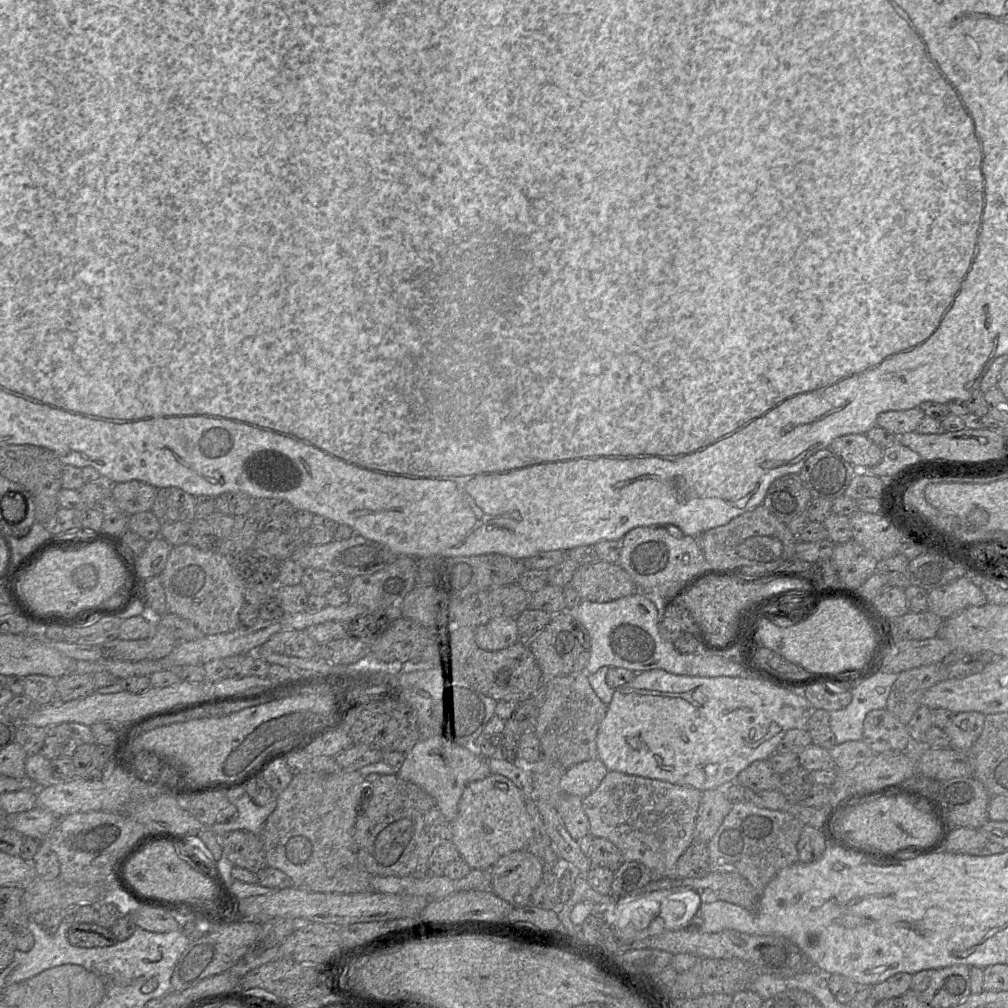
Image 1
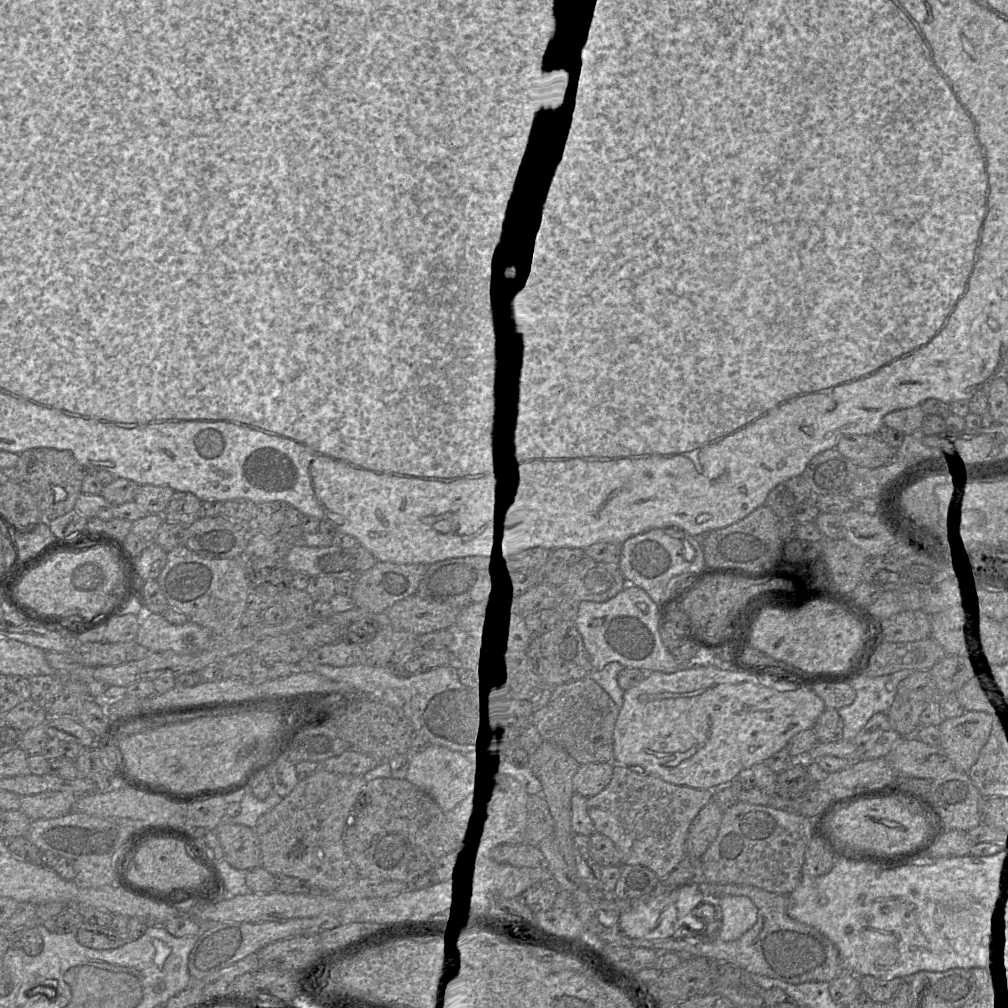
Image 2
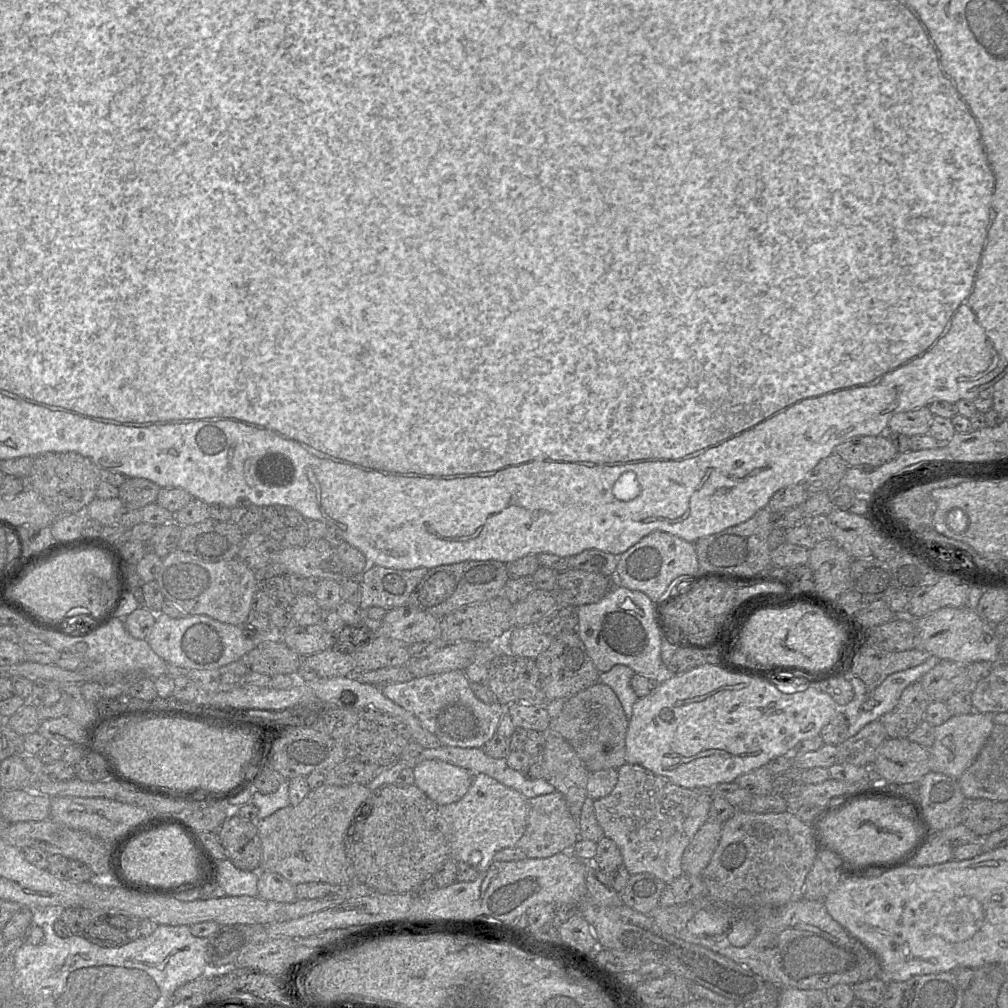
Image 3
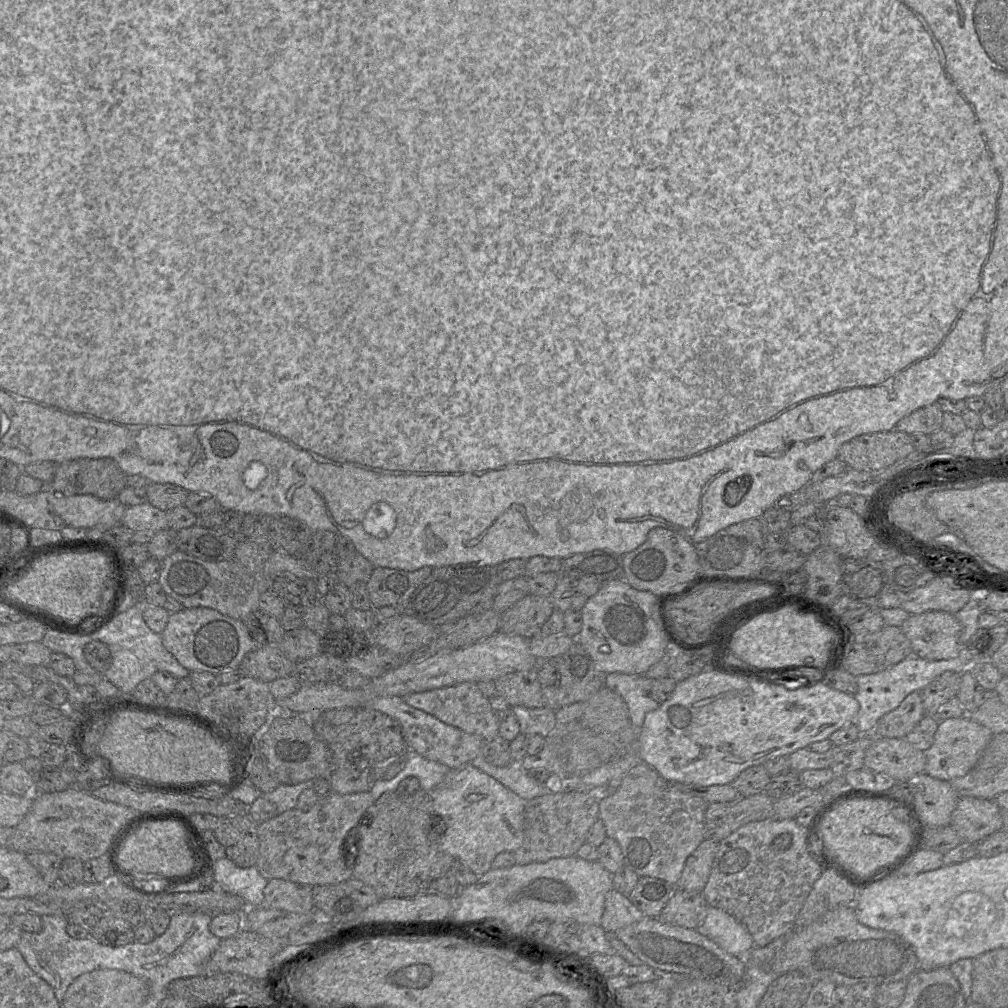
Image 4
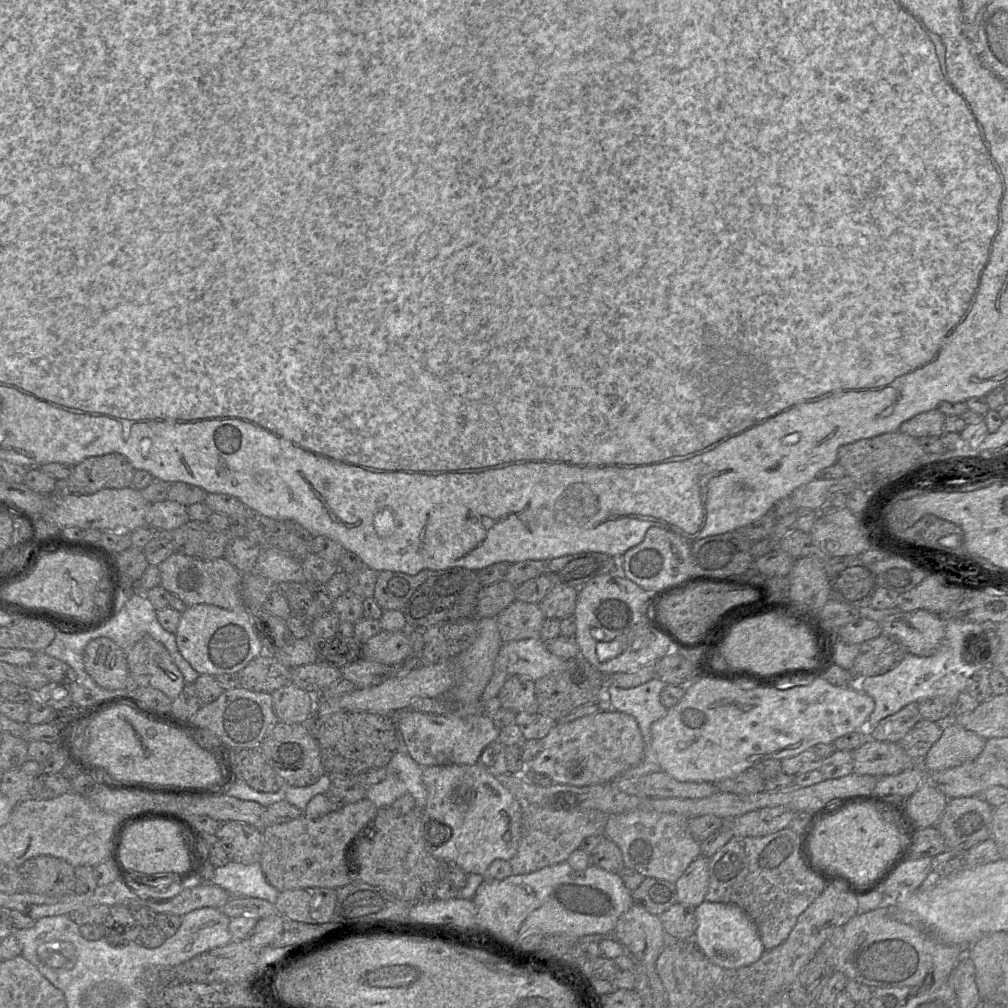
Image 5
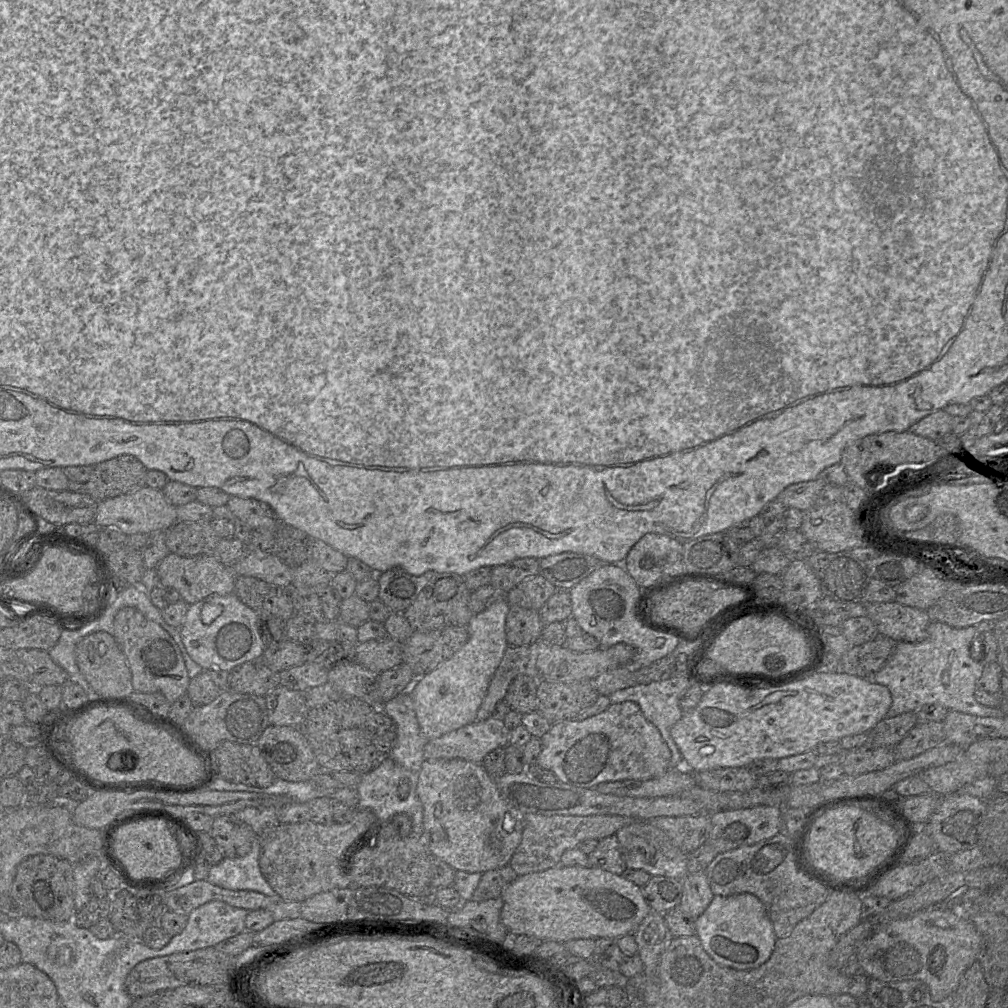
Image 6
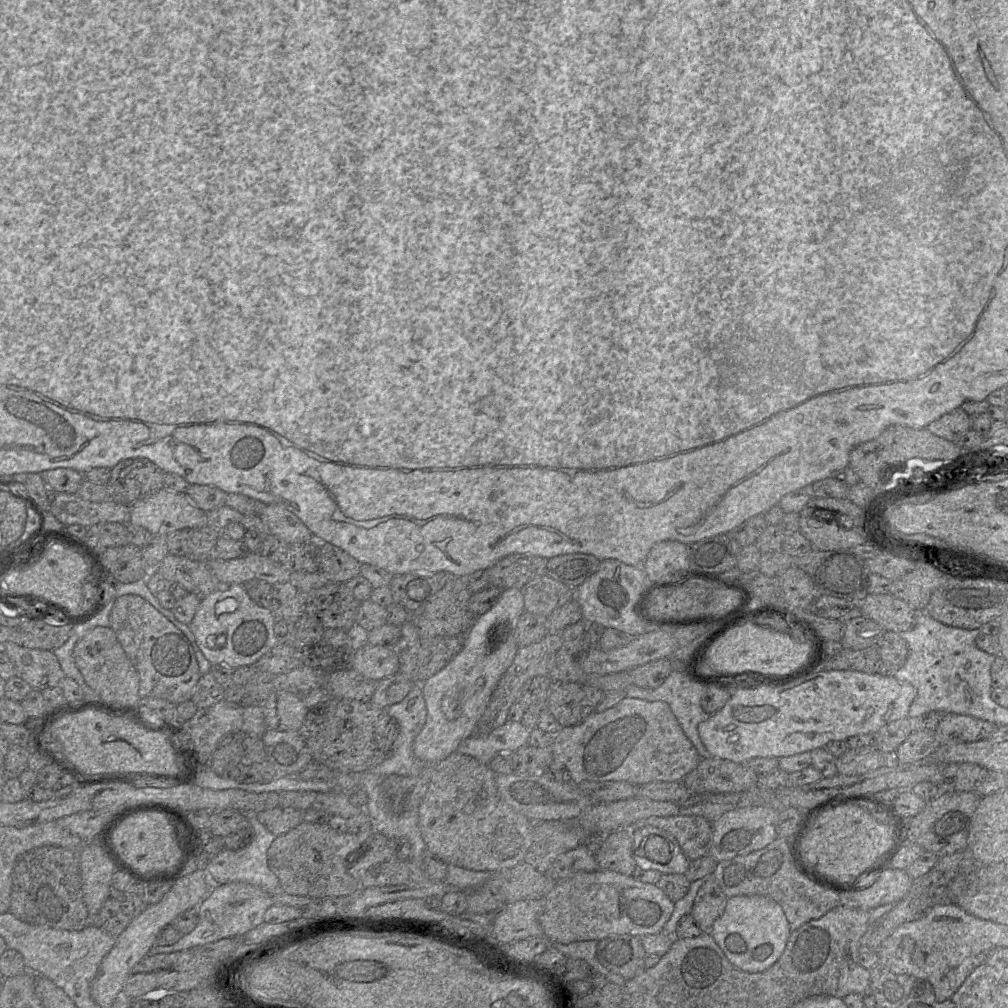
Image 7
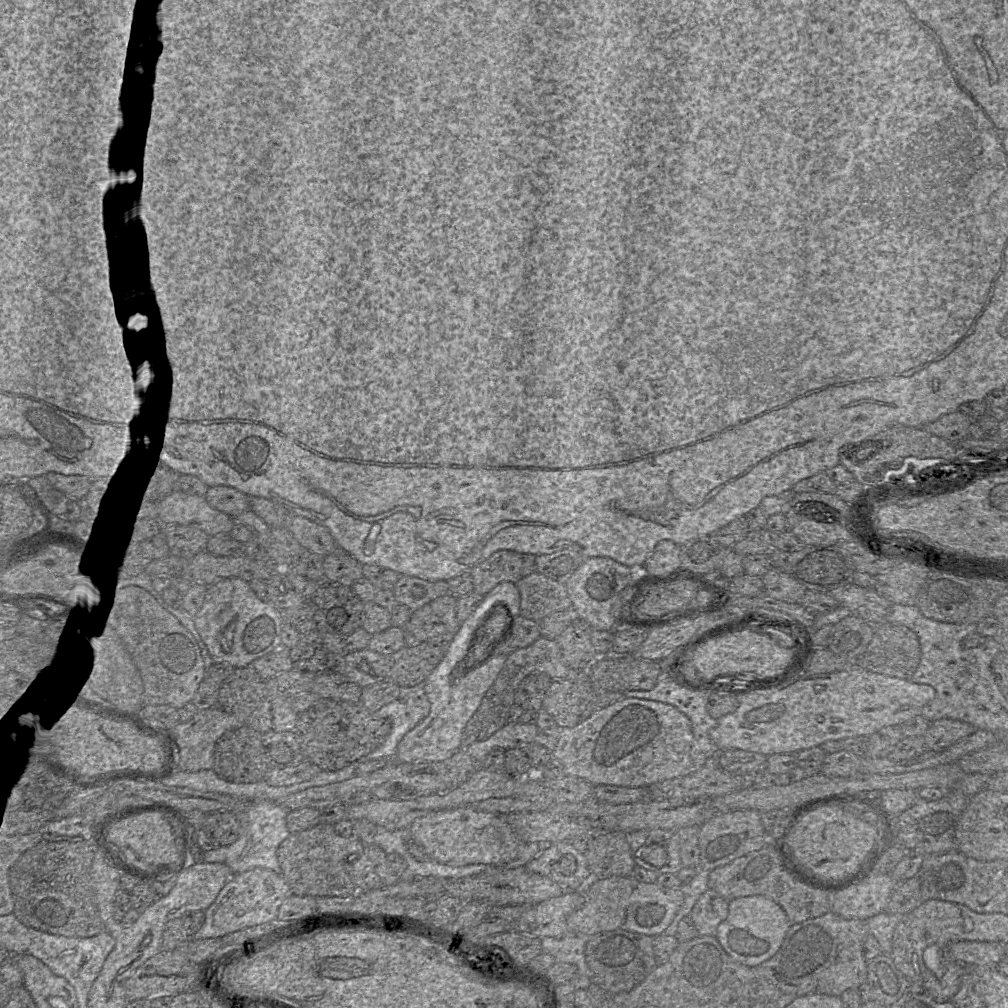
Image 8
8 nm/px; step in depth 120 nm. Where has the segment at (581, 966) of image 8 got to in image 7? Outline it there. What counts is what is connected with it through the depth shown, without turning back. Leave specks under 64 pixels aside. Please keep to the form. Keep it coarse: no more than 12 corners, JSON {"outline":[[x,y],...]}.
{"outline":[[598,941],[551,943],[566,958],[584,960],[608,982],[623,986],[622,976],[611,972],[598,961]]}

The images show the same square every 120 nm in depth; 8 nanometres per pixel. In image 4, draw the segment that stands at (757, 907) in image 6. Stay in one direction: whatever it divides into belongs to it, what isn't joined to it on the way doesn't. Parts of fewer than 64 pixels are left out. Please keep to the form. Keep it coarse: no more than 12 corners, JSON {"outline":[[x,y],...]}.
{"outline":[[708,906],[697,930],[727,953],[754,947],[746,927]]}

